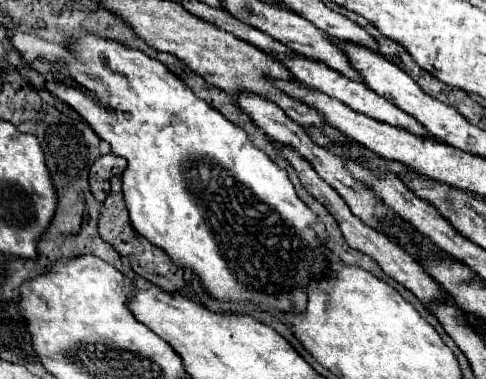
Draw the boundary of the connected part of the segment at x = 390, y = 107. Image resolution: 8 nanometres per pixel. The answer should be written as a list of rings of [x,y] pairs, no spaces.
[[[295,58],[295,62],[291,62],[291,66],[287,66],[287,68],[289,68],[289,72],[291,72],[297,80],[301,80],[301,82],[309,84],[311,88],[317,88],[317,90],[321,90],[321,92],[325,92],[325,94],[329,94],[329,96],[341,100],[343,104],[347,104],[347,106],[353,108],[355,112],[361,112],[361,114],[365,114],[365,116],[369,116],[369,118],[375,118],[375,120],[379,120],[379,122],[385,122],[385,124],[403,128],[403,130],[407,130],[407,132],[411,132],[411,134],[415,134],[415,136],[433,138],[433,136],[425,130],[423,124],[419,124],[415,118],[411,118],[411,114],[405,114],[405,112],[399,110],[395,104],[387,102],[383,96],[379,96],[379,94],[375,94],[373,90],[369,90],[365,84],[353,82],[353,80],[345,78],[345,76],[339,74],[337,70],[331,70],[329,66],[325,66],[323,62],[315,62],[315,60],[307,60],[307,58]]]

